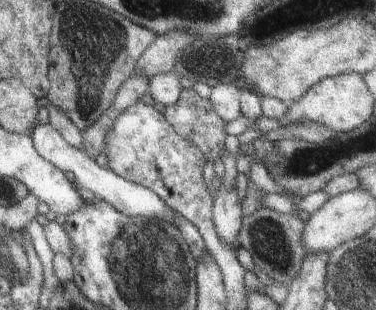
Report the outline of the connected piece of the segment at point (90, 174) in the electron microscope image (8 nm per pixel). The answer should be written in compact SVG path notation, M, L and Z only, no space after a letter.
M38 123L35 128L32 128L32 132L28 136L31 138L35 151L41 158L53 164L53 166L63 173L70 173L75 176L73 184L75 189L79 190L79 194L89 196L89 198L95 196L96 199L105 200L113 208L125 215L143 216L146 218L160 217L169 220L181 232L181 236L183 236L183 239L190 247L190 252L193 254L195 260L200 257L203 251L207 251L199 230L194 225L191 225L191 222L183 219L175 210L167 207L165 202L155 192L146 187L125 181L110 169L107 170L99 166L93 157L89 157L84 151L76 150L67 144L51 124Z

